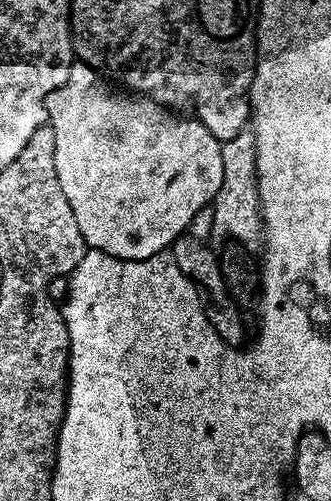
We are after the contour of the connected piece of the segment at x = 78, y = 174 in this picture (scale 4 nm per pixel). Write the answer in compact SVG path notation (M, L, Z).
M75 61L70 65L70 72L64 85L57 87L46 98L48 125L56 133L56 177L60 177L60 189L64 189L64 197L68 197L68 205L72 205L72 217L76 217L76 225L80 225L80 233L84 237L87 248L103 251L117 259L147 259L167 250L181 235L187 234L192 217L196 217L200 209L211 206L214 202L217 190L220 189L221 182L224 180L222 143L215 135L208 133L208 129L199 119L183 117L145 94L113 91L109 85L111 86L99 72L92 70L84 62Z

